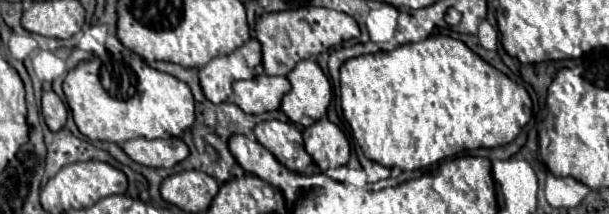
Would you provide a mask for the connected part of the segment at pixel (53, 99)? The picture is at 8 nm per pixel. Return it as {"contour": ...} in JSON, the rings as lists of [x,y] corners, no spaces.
{"contour":[[[52,89],[44,91],[44,95],[42,95],[42,115],[44,115],[44,121],[50,127],[50,131],[58,131],[66,125],[68,111],[66,111],[62,99]]]}

